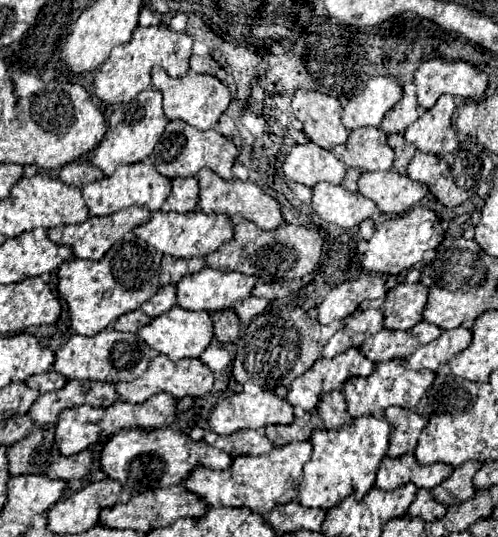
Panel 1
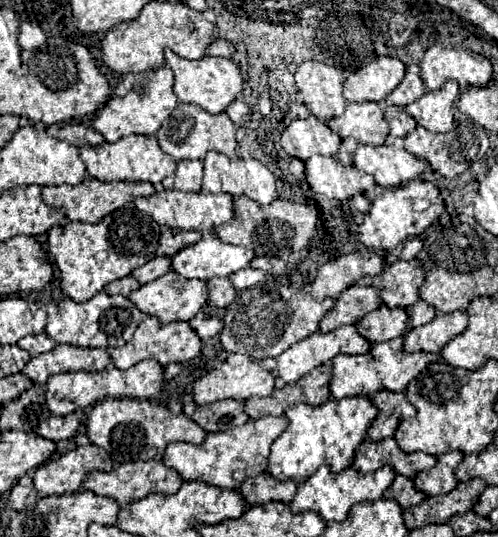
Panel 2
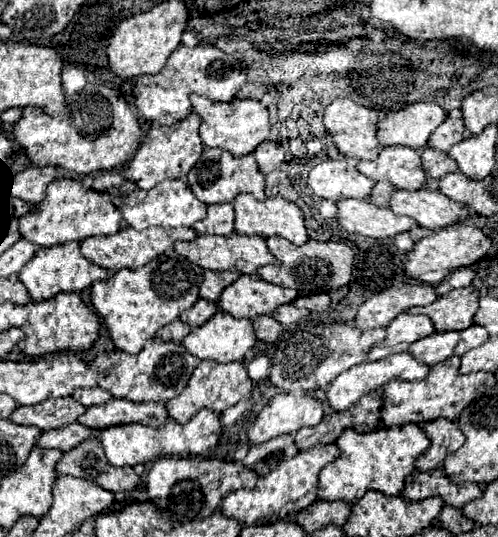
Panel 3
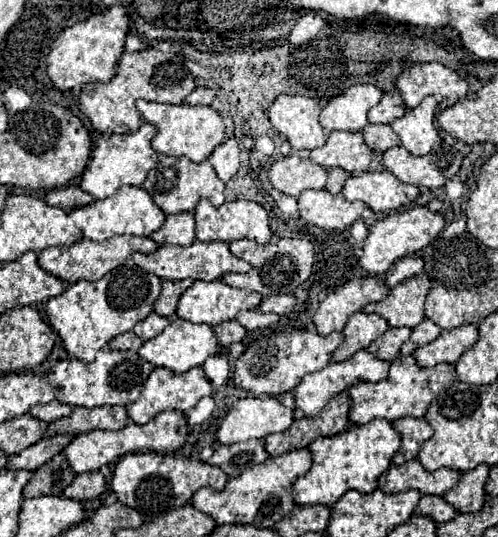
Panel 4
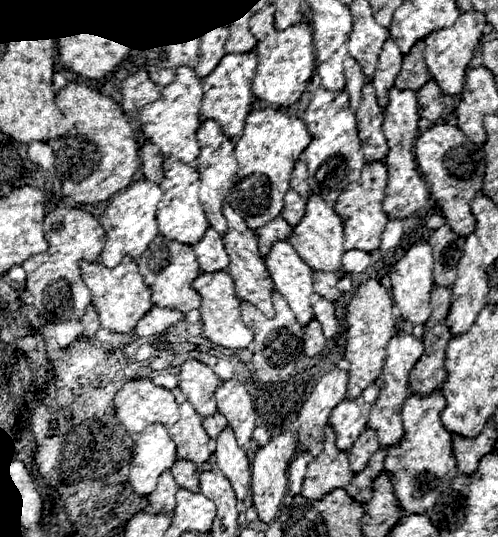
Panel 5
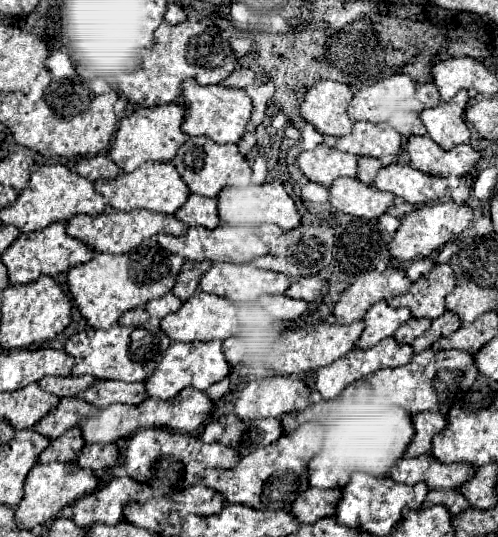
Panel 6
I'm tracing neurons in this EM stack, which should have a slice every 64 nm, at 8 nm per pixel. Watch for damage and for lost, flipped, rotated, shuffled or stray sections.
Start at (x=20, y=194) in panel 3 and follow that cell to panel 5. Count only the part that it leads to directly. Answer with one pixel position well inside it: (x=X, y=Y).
(x=141, y=91)

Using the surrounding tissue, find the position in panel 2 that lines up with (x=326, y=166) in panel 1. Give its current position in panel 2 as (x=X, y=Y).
(x=316, y=137)

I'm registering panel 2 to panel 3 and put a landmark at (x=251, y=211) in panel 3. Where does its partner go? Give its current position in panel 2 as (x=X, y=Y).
(x=226, y=170)

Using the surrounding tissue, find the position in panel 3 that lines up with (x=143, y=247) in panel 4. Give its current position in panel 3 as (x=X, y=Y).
(x=189, y=237)

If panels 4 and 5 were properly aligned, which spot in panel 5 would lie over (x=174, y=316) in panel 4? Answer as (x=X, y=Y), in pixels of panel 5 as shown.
(x=290, y=233)

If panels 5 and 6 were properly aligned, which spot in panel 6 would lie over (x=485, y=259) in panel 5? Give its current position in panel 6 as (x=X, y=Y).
(x=260, y=474)

